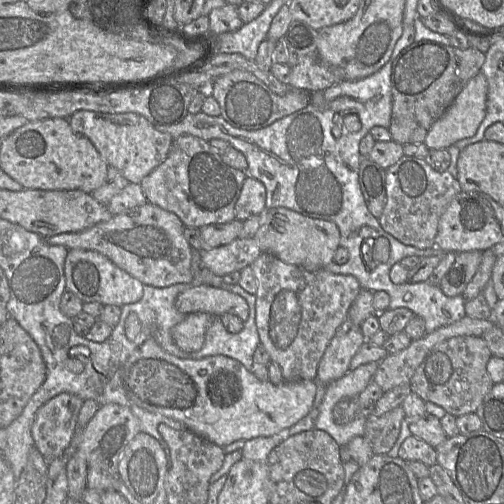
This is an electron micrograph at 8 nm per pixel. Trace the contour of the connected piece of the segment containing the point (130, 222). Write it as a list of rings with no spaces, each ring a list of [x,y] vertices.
[[[147,202],[83,231],[62,233],[45,240],[50,245],[61,245],[68,250],[99,252],[144,285],[168,287],[191,283],[194,279],[192,247],[184,235],[184,228],[176,214]]]

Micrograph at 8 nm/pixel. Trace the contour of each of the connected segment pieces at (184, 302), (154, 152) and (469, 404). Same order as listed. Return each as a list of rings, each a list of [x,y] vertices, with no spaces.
[[[210,285],[191,287],[178,295],[176,308],[187,315],[206,312],[214,316],[231,313],[245,322],[249,316],[246,300],[238,294]]]
[[[78,110],[68,121],[75,132],[92,142],[110,167],[116,168],[130,183],[135,184],[141,184],[146,176],[166,160],[174,140],[136,113],[110,114]]]
[[[456,336],[445,340],[436,345],[416,369],[409,381],[411,391],[455,417],[475,413],[494,385],[487,371],[492,356],[481,336]]]

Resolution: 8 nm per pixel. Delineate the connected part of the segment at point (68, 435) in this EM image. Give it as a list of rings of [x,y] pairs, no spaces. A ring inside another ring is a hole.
[[[60,393],[37,411],[32,426],[34,446],[49,464],[69,447],[78,427],[84,400],[71,393]]]

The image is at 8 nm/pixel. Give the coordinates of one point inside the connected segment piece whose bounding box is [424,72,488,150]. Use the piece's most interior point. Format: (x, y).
(461, 120)

